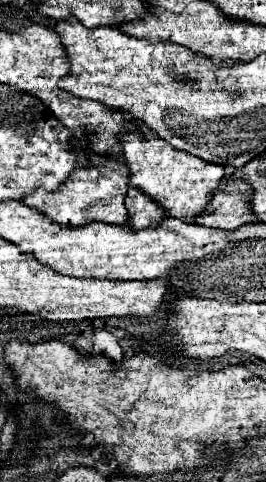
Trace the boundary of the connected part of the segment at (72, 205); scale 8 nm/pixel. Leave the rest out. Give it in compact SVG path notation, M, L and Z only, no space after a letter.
M79 154L73 176L69 176L69 180L65 180L57 192L33 192L33 196L25 196L23 202L31 208L37 208L43 216L59 226L81 226L95 220L107 224L125 224L129 222L125 208L127 182L125 164L99 154Z

